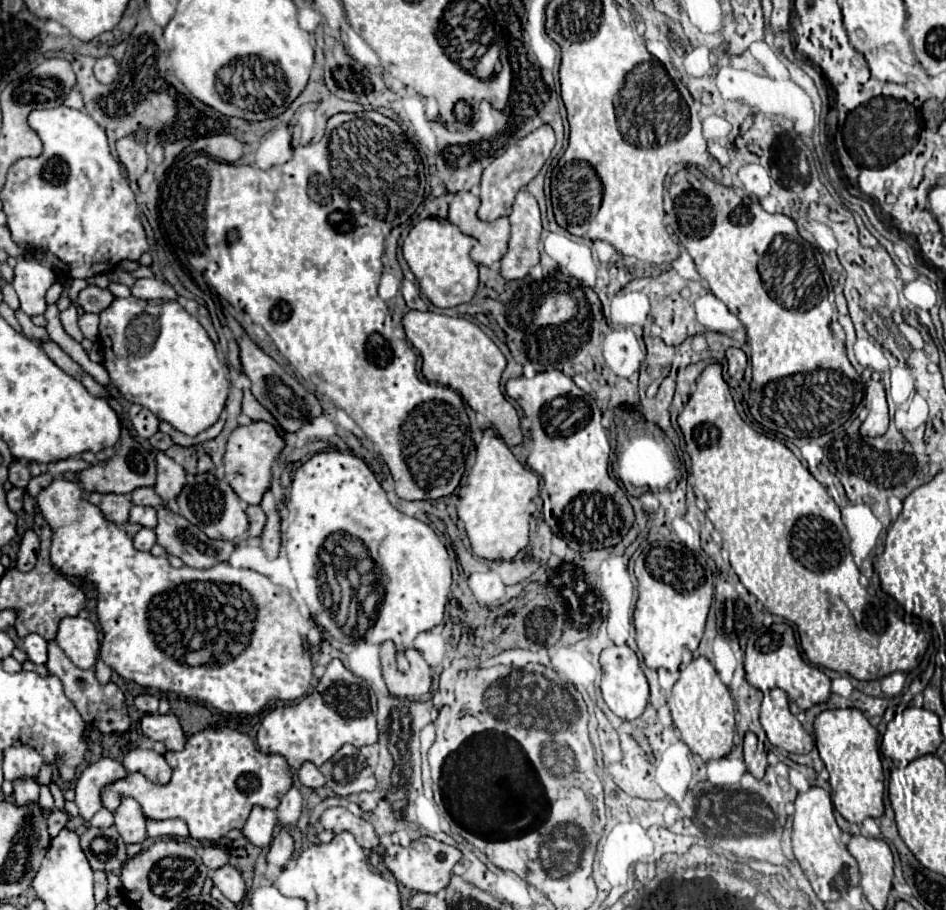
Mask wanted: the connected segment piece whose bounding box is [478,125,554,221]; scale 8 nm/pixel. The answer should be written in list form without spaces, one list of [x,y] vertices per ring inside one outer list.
[[[542,125],[536,131],[528,133],[524,139],[516,141],[510,145],[504,155],[496,157],[482,173],[482,183],[480,183],[480,199],[482,205],[478,209],[478,217],[482,221],[494,221],[498,217],[510,215],[510,207],[514,203],[514,197],[520,189],[524,189],[542,169],[544,161],[550,157],[554,149],[554,131],[550,125]]]

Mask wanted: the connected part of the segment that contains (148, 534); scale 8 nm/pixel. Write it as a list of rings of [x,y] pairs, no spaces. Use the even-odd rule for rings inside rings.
[[[142,527],[132,539],[134,539],[134,547],[138,551],[150,551],[154,547],[154,543],[156,543],[156,533],[152,529],[148,529],[148,527]]]

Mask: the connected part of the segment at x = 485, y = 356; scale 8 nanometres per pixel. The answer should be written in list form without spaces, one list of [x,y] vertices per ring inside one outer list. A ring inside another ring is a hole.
[[[408,311],[402,317],[402,325],[410,343],[422,353],[424,377],[458,391],[474,411],[482,411],[488,417],[508,445],[520,445],[522,431],[518,413],[500,391],[500,377],[506,369],[506,357],[498,345],[478,325],[462,317],[448,317],[430,311]]]

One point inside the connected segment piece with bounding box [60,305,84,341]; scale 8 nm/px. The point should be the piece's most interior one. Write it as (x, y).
(69, 317)

